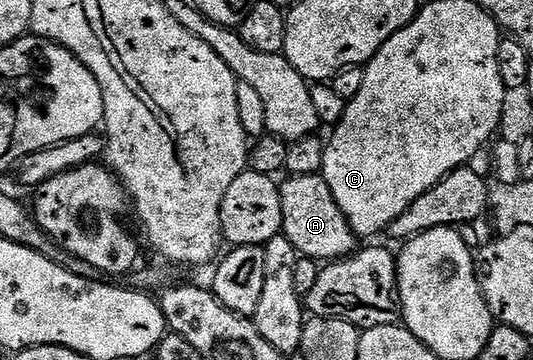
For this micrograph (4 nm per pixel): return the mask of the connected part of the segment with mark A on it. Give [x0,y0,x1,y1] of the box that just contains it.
[281,175,359,263]

